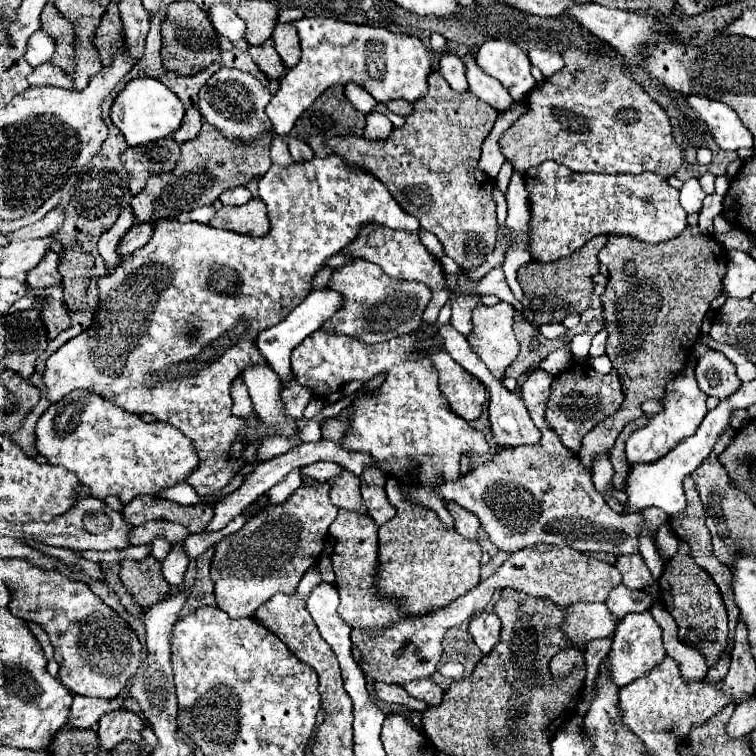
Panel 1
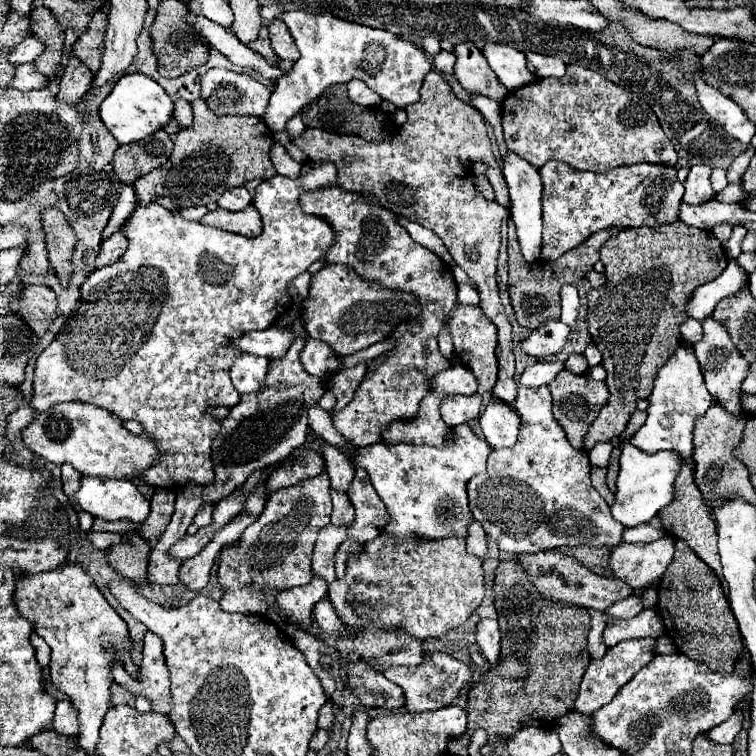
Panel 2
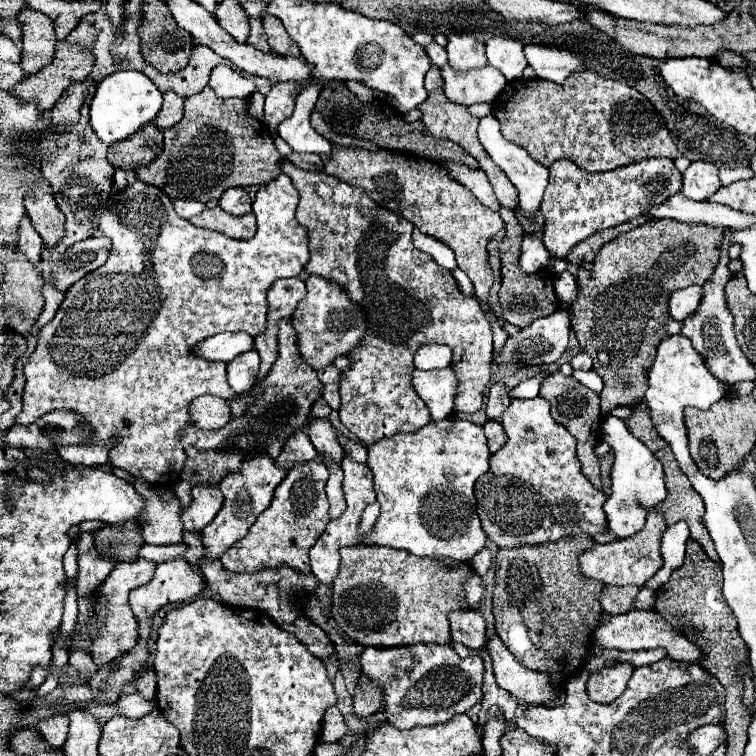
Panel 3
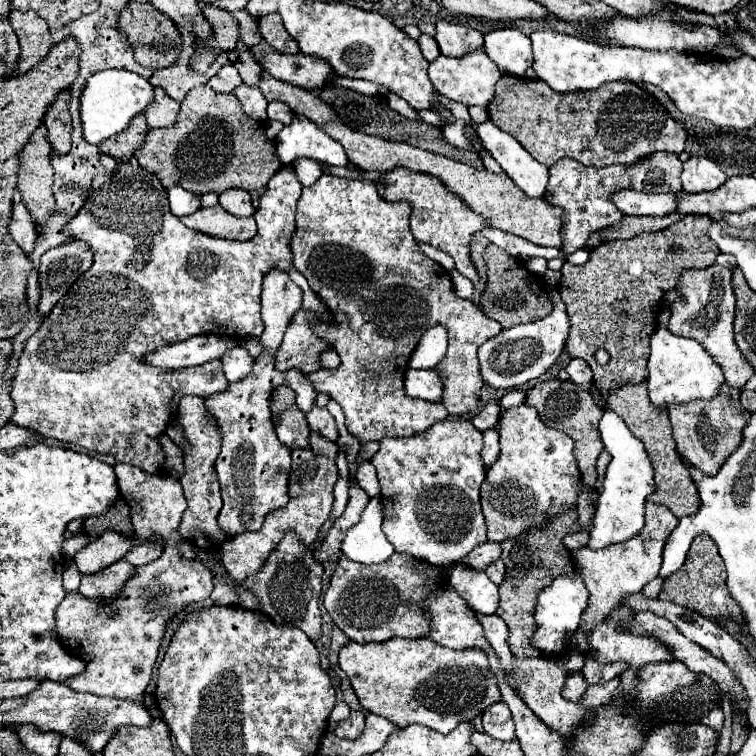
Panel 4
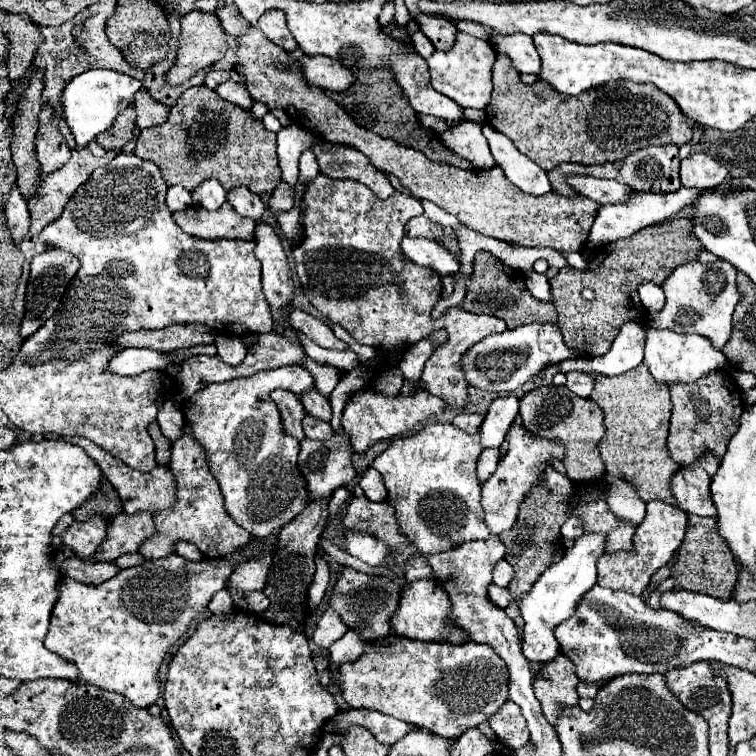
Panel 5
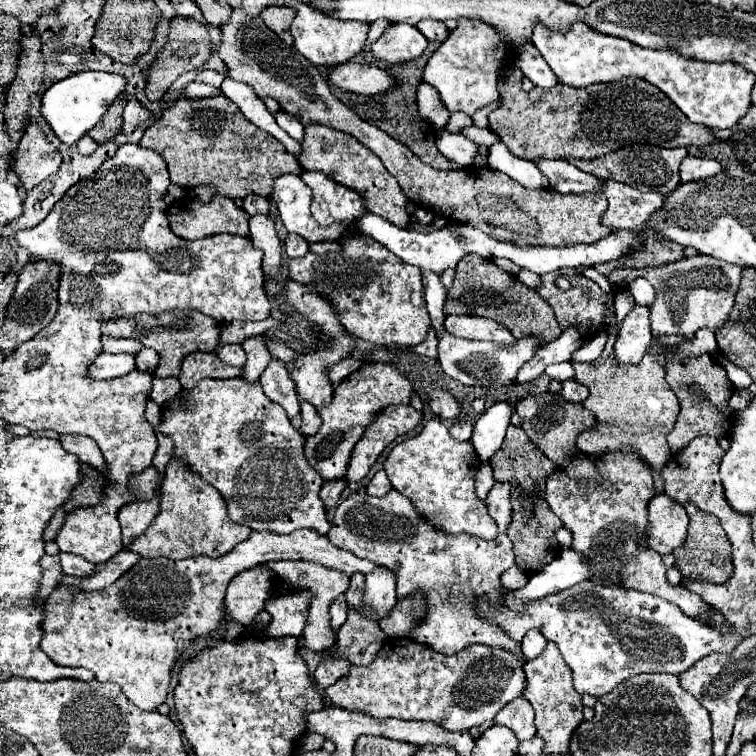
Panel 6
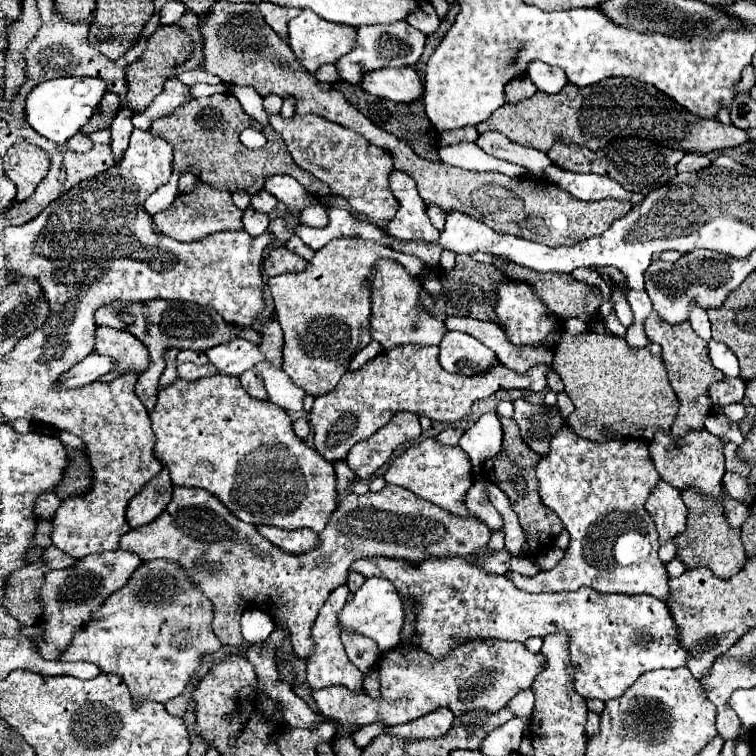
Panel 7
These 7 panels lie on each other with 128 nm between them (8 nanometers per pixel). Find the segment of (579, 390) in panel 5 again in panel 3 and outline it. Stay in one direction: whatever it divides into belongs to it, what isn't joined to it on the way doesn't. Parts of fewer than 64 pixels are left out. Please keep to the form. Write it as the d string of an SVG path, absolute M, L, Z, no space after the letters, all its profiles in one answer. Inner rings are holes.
M586 352L576 354L576 356L570 360L570 364L572 364L574 370L592 370L592 358L590 358Z

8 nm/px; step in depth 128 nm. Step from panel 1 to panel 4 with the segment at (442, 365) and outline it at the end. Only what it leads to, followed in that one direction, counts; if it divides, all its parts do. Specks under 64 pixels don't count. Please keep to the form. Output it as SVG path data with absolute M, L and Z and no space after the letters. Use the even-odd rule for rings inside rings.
M322 174L322 176L318 178L316 184L312 184L312 186L308 186L308 188L302 190L302 196L300 196L300 200L298 200L298 210L296 210L296 234L292 236L292 242L290 242L292 254L294 254L294 266L296 266L296 270L308 280L308 284L310 284L312 290L326 290L326 306L332 310L332 316L336 318L336 322L342 324L342 328L346 328L346 332L344 332L345 334L343 334L342 337L341 327L339 327L339 325L330 326L330 324L324 324L324 322L318 322L318 320L312 322L312 332L314 332L318 338L326 340L326 342L334 348L341 358L341 363L340 366L334 368L334 370L318 370L318 372L310 373L308 378L312 380L312 384L314 384L314 388L316 388L318 392L328 392L328 394L332 396L332 400L336 400L336 402L342 406L342 410L344 410L344 414L346 414L346 428L348 428L348 432L350 432L360 444L370 442L370 440L384 440L386 436L392 436L392 438L414 436L414 434L426 430L424 400L408 398L408 396L404 394L404 372L406 372L406 368L408 368L410 354L414 352L414 348L416 348L420 336L422 336L428 328L432 328L432 326L436 326L436 324L442 324L442 326L448 328L448 334L450 334L450 342L448 342L448 370L450 370L450 372L448 372L448 378L444 378L444 402L442 402L444 406L448 406L450 416L468 416L468 414L472 414L472 412L478 408L480 388L484 386L484 382L480 380L476 350L478 350L478 346L480 346L484 340L488 340L490 336L496 336L496 334L502 330L502 326L500 326L496 320L492 320L492 318L488 318L486 314L482 314L482 312L478 310L476 304L472 304L470 300L458 298L458 296L454 294L454 288L452 288L452 282L450 282L448 272L446 272L438 262L426 258L426 256L420 252L416 240L412 240L412 234L408 232L408 228L410 228L410 224L408 224L410 212L412 212L410 202L386 202L386 200L382 200L382 198L378 196L378 190L376 190L374 182L368 182L368 180L348 180L348 178L338 178L338 176L332 176L332 174ZM286 386L276 388L274 394L272 394L272 400L270 400L270 402L272 402L274 420L276 420L276 412L280 412L280 408L288 408L288 406L292 406L294 400L296 400L296 394L294 394L290 388L286 388Z

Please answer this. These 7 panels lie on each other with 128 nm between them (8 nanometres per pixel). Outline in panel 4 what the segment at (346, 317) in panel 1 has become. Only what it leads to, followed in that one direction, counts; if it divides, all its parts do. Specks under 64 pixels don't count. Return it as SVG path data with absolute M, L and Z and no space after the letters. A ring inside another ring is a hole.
M298 310L294 314L284 340L274 354L276 368L280 372L296 368L304 374L310 374L320 370L318 356L322 350L328 350L330 346L310 330L312 320L322 320L322 318L306 310Z

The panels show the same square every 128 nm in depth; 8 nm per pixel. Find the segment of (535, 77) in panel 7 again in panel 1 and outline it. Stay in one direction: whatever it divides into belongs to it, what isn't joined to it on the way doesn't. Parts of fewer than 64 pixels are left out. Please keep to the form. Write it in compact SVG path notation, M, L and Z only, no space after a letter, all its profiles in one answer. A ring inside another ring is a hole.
M488 40L480 46L476 54L480 68L500 80L504 88L510 90L510 96L516 102L522 102L524 96L536 86L534 76L530 74L530 60L526 52L508 40Z

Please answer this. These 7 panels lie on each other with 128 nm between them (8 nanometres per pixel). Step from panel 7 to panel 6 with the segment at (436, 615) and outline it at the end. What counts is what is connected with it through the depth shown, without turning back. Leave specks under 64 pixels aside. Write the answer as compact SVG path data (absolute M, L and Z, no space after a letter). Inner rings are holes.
M252 530L246 542L240 542L228 556L220 556L220 560L212 558L140 560L120 580L116 580L116 584L100 592L78 592L76 596L66 586L58 586L44 604L46 610L42 620L44 636L40 646L44 654L58 666L88 668L96 674L98 680L120 684L126 698L140 710L156 710L168 696L170 674L176 660L190 648L192 640L212 636L218 624L224 620L224 592L230 580L246 568L264 564L264 560L316 560L328 568L340 568L346 574L360 572L364 576L370 574L374 568L378 568L378 564L370 560L362 560L346 550L332 546L328 536L322 536L316 530L296 530L292 534ZM584 580L572 588L544 596L540 600L526 602L522 606L522 612L518 612L506 604L508 594L510 594L510 590L502 588L496 604L492 604L488 598L478 598L474 602L476 614L484 620L498 624L498 628L516 642L522 642L524 634L532 628L540 630L546 640L552 640L558 646L566 664L572 668L576 692L592 694L596 698L610 694L622 680L628 680L630 676L636 676L642 672L670 672L670 674L686 672L702 656L708 656L712 652L728 654L742 640L742 636L720 636L710 626L700 624L698 620L682 614L680 608L676 608L674 604L670 604L658 596L638 592L638 590L626 590L626 588L618 588L618 586L606 586L602 582L596 584L592 580Z

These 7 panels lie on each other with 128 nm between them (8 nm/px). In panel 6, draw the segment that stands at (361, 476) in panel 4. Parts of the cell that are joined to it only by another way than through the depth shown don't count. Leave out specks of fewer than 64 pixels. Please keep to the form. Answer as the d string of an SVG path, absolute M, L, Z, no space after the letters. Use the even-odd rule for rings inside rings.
M378 470L378 472L374 474L374 478L368 482L366 492L368 492L370 496L384 496L388 490L392 490L392 486L390 486L390 482L386 480L386 472L384 472L384 470Z

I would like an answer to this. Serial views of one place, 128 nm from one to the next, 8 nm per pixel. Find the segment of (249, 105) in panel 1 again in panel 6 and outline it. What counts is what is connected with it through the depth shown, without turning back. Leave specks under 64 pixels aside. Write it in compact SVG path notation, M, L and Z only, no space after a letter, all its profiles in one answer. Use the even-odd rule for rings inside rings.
M202 70L202 72L198 72L198 74L196 74L196 80L198 80L198 82L204 82L204 84L210 84L210 86L220 88L220 86L222 86L222 80L224 80L224 74L214 72L214 70Z

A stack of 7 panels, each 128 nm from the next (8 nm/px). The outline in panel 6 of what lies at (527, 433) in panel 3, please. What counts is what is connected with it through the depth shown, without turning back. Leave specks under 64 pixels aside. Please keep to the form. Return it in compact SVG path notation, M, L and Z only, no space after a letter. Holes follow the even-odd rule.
M496 482L486 500L488 514L498 522L500 532L506 532L512 522L512 506L510 506L510 484Z

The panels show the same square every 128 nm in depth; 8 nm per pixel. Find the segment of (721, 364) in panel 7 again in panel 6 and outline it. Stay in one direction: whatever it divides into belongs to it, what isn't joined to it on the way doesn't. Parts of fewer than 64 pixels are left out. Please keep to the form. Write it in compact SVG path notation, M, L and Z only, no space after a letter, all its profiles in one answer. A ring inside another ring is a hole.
M720 358L720 364L724 366L724 370L726 370L726 374L728 374L728 378L730 378L730 382L736 386L736 390L744 390L746 386L750 386L752 384L752 380L750 380L750 376L748 376L748 372L746 370L742 370L742 368L738 368L734 362L730 362L728 358Z

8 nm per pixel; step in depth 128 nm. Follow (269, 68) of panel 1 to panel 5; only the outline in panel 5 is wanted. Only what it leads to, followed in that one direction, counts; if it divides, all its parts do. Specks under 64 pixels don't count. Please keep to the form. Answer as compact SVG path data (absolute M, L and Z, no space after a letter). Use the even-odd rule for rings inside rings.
M226 4L226 6L218 6L214 12L220 20L220 26L224 28L226 34L232 36L240 36L240 32L244 32L244 28L248 28L250 24L240 16L238 8L234 4Z

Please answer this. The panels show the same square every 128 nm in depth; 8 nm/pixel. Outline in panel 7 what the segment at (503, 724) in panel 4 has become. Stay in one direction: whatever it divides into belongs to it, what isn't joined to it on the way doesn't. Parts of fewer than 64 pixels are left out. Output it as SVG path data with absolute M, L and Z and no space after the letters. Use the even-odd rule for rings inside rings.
M530 688L524 690L524 692L518 692L510 700L510 708L512 708L514 716L532 716L532 710L534 710L534 692Z

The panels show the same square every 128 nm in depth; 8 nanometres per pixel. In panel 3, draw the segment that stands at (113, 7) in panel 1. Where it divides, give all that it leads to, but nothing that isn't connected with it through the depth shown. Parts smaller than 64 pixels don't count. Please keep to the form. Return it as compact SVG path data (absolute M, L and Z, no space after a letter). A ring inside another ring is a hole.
M82 20L82 22L68 34L68 38L64 38L64 40L60 40L60 42L56 44L56 52L54 52L52 64L46 66L46 68L42 68L42 70L38 70L36 74L24 76L24 78L10 90L10 94L16 96L16 98L20 98L20 100L24 100L24 102L34 100L36 106L38 106L38 112L50 110L50 108L56 104L58 96L68 88L68 84L74 84L76 80L82 82L82 80L86 80L88 72L92 72L94 56L92 56L92 52L86 52L86 48L90 48L90 46L94 44L94 40L96 40L94 34L96 34L96 30L92 28L92 24Z

